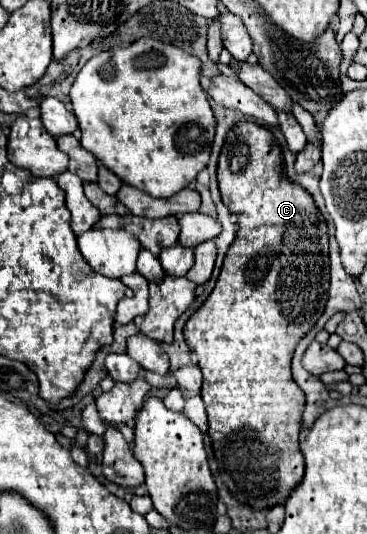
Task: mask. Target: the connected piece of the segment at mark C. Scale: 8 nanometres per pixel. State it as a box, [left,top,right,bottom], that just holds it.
[184,122,328,510]

